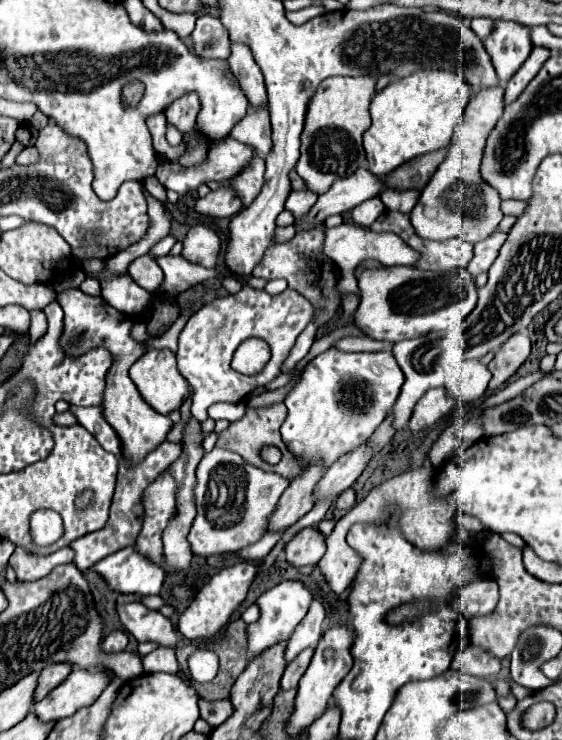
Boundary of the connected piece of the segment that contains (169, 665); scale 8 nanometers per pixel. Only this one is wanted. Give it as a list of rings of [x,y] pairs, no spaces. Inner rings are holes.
[[[156,648],[148,656],[144,656],[142,662],[144,662],[146,674],[152,674],[152,672],[170,672],[170,674],[176,674],[178,672],[178,662],[176,662],[174,652],[166,650],[166,648]]]

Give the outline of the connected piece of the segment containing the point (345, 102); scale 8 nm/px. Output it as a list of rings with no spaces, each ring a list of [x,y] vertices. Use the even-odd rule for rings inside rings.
[[[332,76],[320,82],[314,92],[306,122],[302,130],[302,156],[296,164],[296,172],[304,182],[328,182],[332,186],[338,178],[350,176],[360,166],[366,166],[366,152],[362,146],[362,134],[370,126],[370,102],[376,94],[374,76]]]

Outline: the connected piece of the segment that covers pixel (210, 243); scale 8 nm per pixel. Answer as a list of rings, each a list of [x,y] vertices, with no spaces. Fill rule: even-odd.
[[[198,224],[188,230],[184,238],[182,256],[188,262],[200,264],[204,268],[214,268],[220,258],[220,238],[216,230],[208,228],[206,224]]]

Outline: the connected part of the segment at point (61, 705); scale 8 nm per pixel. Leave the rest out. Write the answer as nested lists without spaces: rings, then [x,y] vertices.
[[[74,668],[74,672],[60,686],[56,686],[34,706],[34,714],[42,722],[58,722],[66,716],[72,716],[78,708],[94,704],[108,682],[110,680],[104,672]]]

